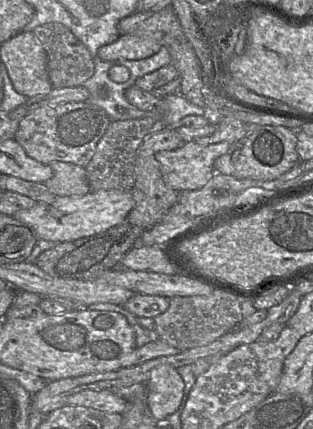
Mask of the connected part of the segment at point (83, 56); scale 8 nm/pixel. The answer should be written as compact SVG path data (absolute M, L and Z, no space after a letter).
M50 22L37 26L32 33L46 52L46 67L53 88L82 86L92 77L95 70L93 57L69 28L58 22Z

